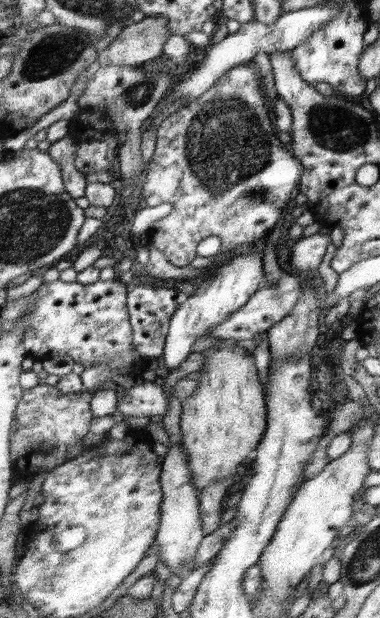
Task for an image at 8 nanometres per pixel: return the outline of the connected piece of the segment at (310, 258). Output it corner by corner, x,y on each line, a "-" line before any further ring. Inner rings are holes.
319,232
308,237
302,236
292,247
291,266
299,271
315,271
323,261
330,243
332,243
331,237

